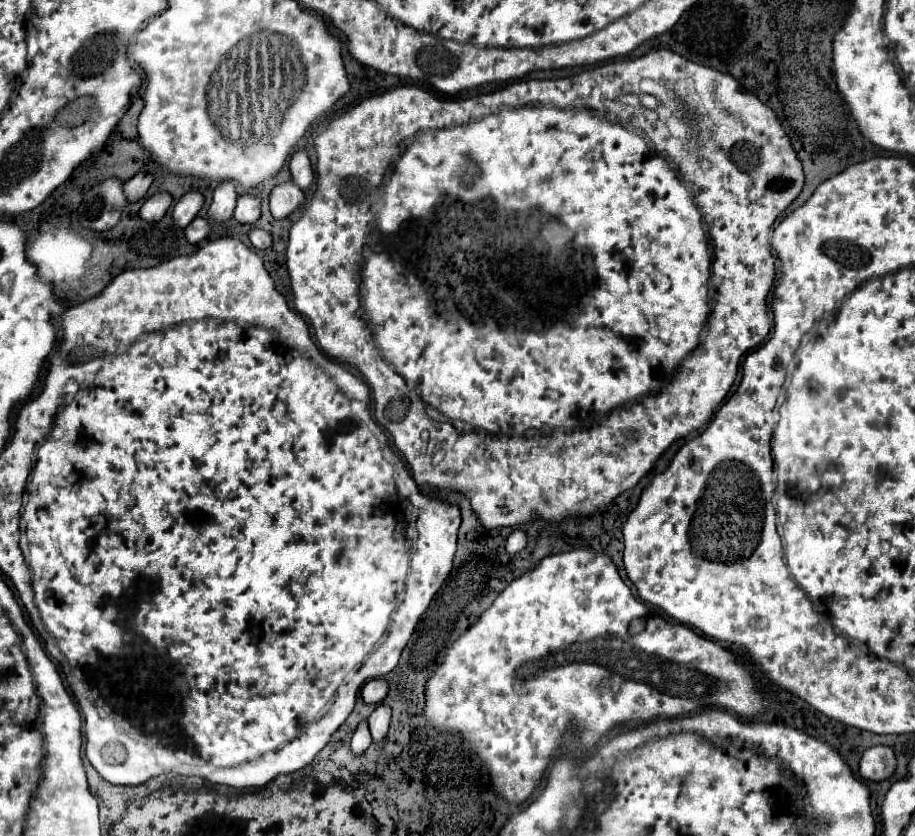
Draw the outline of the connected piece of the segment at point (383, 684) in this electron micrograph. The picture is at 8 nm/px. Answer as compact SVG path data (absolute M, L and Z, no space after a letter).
M374 678L362 688L362 698L368 704L380 704L386 698L386 694L388 694L388 682L382 678Z

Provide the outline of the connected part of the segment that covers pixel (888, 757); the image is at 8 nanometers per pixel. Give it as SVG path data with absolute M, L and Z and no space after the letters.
M872 746L864 752L862 760L860 760L860 770L858 774L864 780L872 780L872 782L880 782L886 780L894 774L896 768L896 758L892 748L888 746Z

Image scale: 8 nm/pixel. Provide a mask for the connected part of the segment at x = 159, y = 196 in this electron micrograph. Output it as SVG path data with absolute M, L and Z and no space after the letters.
M156 192L142 204L140 216L146 222L158 222L166 214L170 204L172 204L172 196L168 192Z

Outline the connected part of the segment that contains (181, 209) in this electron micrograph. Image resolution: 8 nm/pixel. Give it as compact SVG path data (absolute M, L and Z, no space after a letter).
M192 190L192 192L186 192L174 206L172 210L172 218L174 218L174 224L180 226L180 228L186 228L194 218L196 214L200 212L200 208L204 206L204 196L198 192L198 190Z

